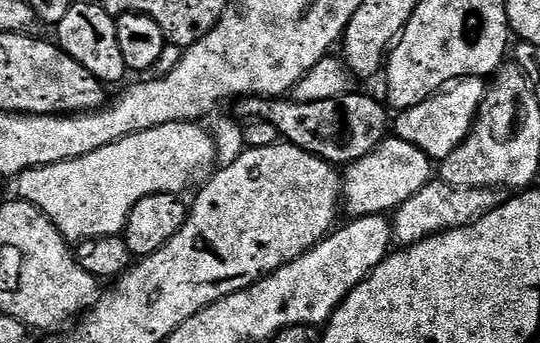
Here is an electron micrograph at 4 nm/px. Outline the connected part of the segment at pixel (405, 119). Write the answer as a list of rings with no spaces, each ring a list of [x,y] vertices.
[[[482,78],[458,80],[421,101],[421,105],[413,105],[408,111],[398,112],[393,119],[394,138],[409,141],[409,145],[417,145],[417,149],[421,149],[433,161],[442,161],[465,141],[475,123],[475,114],[479,112],[484,94],[485,83]]]

